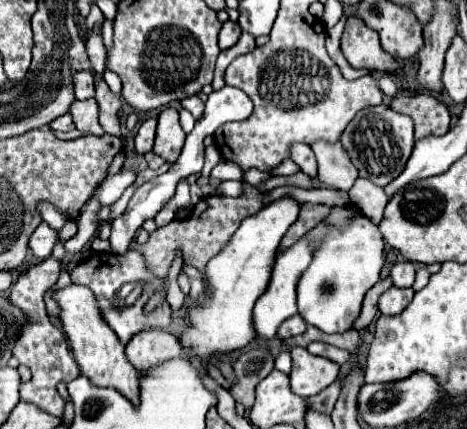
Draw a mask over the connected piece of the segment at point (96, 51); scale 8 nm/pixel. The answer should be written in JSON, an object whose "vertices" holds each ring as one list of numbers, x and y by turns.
{"vertices":[[95,27,95,31,87,37,87,55,89,55,89,61,91,61,91,67,95,71,95,77,103,79,103,73,105,73,105,57,107,57,107,49,101,41,101,33,99,33,99,27]]}

